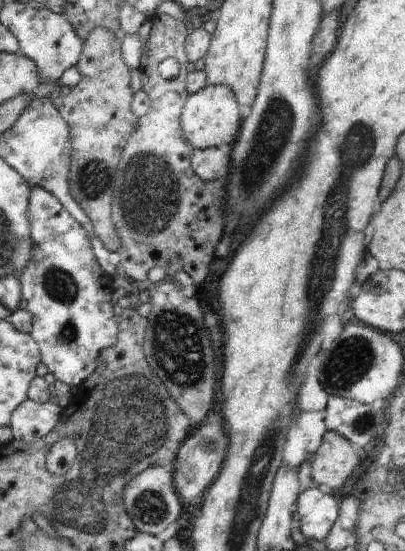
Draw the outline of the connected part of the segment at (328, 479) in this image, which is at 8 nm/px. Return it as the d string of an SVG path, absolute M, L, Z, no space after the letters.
M325 432L319 449L311 457L311 477L329 492L347 481L357 465L357 451L339 432Z

